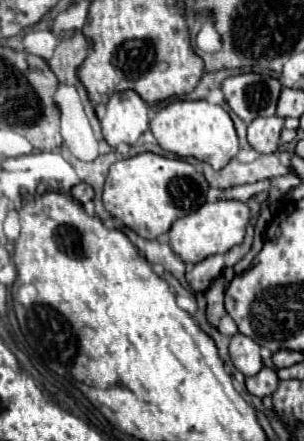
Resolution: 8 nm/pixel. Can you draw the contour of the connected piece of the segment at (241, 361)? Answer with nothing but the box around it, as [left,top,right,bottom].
[230,334,262,376]

